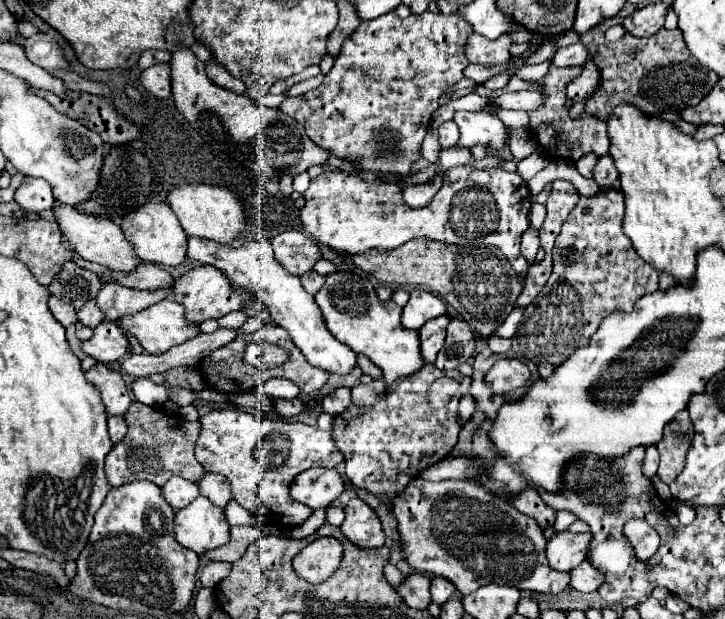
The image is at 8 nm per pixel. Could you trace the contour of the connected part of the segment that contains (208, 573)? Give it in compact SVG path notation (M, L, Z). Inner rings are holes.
M211 561L209 565L205 565L199 573L199 581L203 587L215 587L221 579L225 579L225 575L229 575L231 565L229 563L217 563Z

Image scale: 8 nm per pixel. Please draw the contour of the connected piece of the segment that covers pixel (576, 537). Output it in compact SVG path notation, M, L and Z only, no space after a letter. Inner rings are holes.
M553 533L547 541L547 559L555 571L571 571L587 557L591 533Z

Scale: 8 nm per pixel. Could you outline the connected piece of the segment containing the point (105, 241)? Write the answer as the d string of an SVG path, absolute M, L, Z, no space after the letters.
M53 205L55 211L55 221L59 223L61 233L73 243L75 251L85 259L85 261L93 261L99 263L111 271L135 271L143 261L137 257L137 253L133 251L133 243L129 243L121 231L119 225L115 225L109 219L101 219L101 217L93 217L93 215L83 215L77 213L73 207L69 205Z

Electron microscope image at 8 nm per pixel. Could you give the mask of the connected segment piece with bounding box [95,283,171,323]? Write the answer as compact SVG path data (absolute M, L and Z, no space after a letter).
M105 283L101 287L101 291L97 293L95 301L103 311L103 321L109 323L117 323L121 317L125 315L133 315L137 311L147 309L149 305L165 299L171 293L171 289L163 289L163 291L135 291L135 289L127 289L121 287L119 283Z

